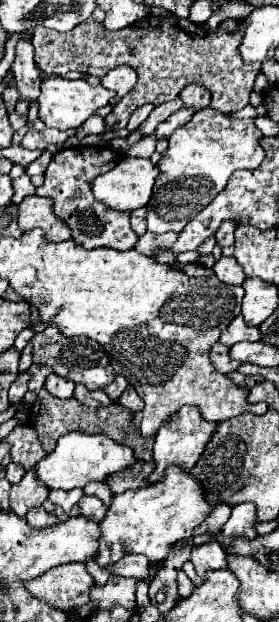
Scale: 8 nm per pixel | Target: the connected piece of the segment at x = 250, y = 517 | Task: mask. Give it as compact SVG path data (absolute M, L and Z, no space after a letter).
M239 503L233 507L233 513L229 517L229 521L223 525L223 529L213 535L213 533L203 533L197 537L189 537L185 541L177 541L171 547L171 553L181 551L185 545L203 545L207 541L217 541L223 547L231 547L235 539L255 539L255 505L253 503Z

